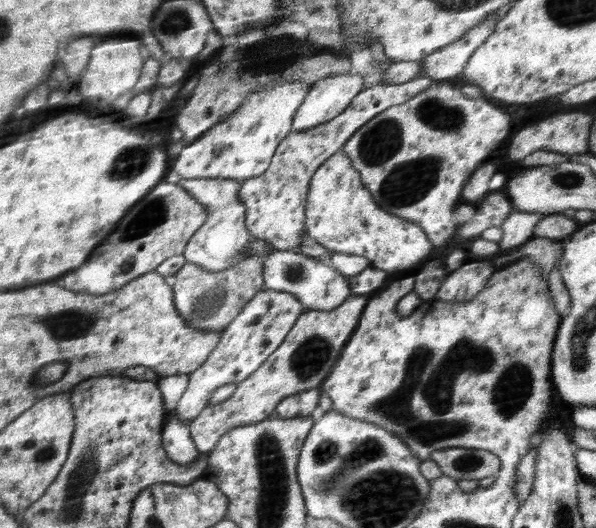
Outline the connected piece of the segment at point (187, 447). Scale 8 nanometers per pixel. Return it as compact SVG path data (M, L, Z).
M177 416L165 424L162 431L162 442L167 456L175 463L189 464L193 462L197 451L195 442L191 440L191 421L182 421Z

